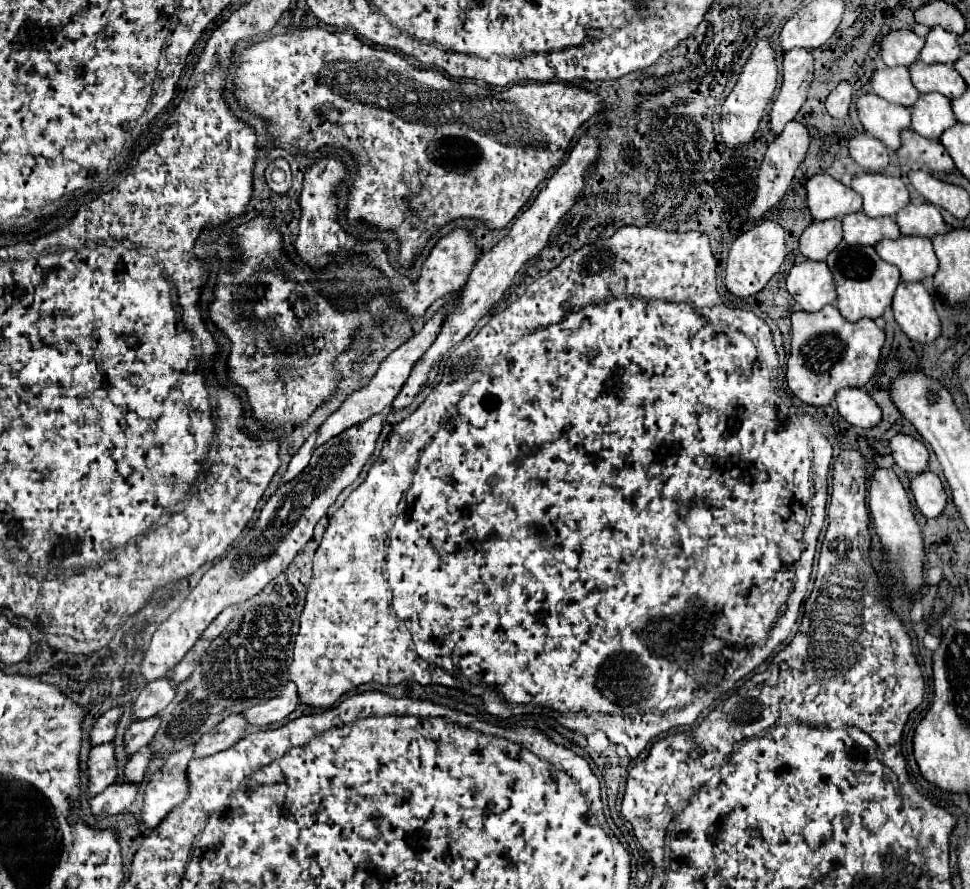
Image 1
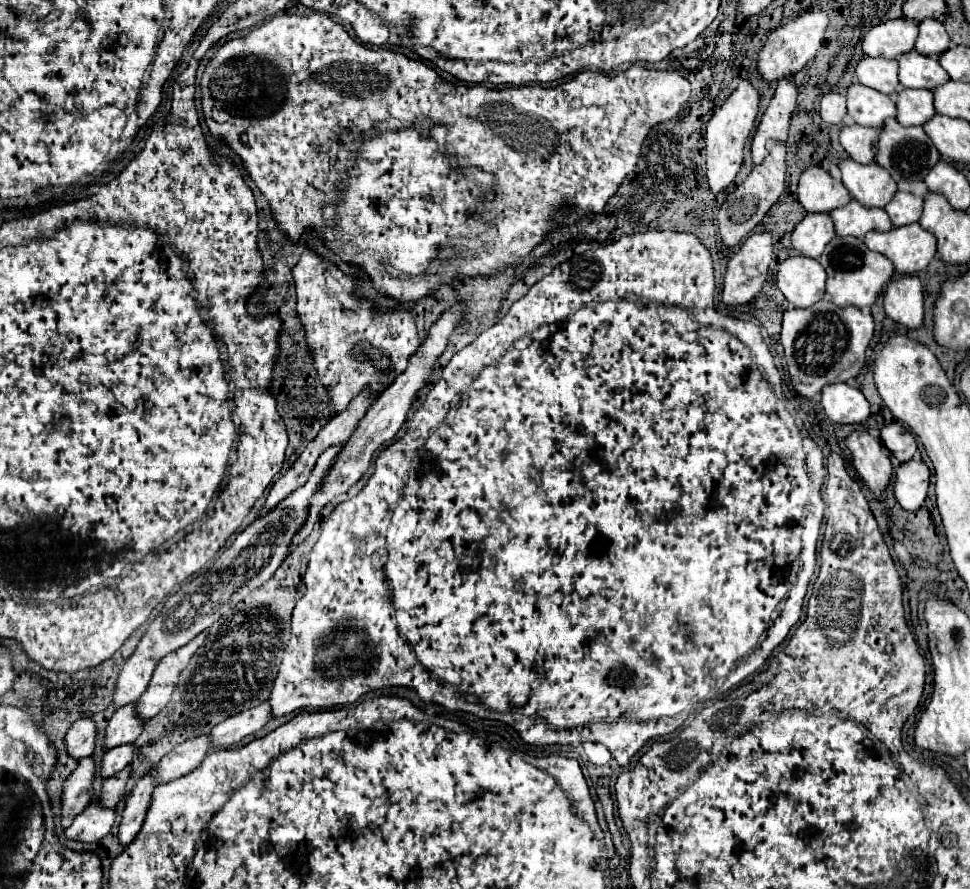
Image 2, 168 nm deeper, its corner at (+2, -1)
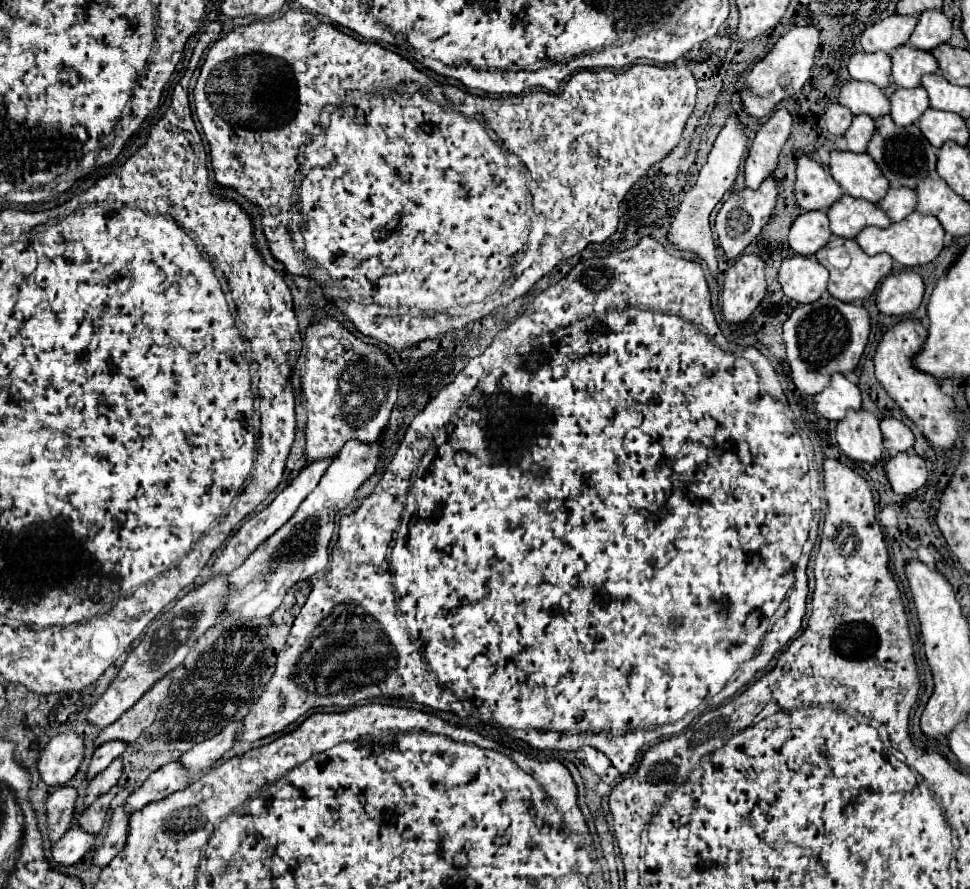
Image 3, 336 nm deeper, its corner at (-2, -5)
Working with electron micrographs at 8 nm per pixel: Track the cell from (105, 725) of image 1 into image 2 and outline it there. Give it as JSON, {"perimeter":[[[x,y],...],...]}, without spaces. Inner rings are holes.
{"perimeter":[[[82,718],[70,726],[66,732],[66,754],[74,760],[82,760],[94,752],[96,728],[94,720]]]}

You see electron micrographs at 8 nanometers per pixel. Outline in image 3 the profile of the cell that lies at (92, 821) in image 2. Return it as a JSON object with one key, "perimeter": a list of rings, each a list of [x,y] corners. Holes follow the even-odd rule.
{"perimeter":[[[72,826],[64,838],[60,838],[54,846],[52,846],[52,856],[56,862],[60,864],[76,864],[78,860],[84,858],[86,852],[90,852],[96,844],[96,838],[94,834],[86,832],[84,828],[78,828],[78,826]]]}

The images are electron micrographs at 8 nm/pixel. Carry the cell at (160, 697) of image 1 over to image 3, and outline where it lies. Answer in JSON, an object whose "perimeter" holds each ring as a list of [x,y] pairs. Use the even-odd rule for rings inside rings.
{"perimeter":[[[110,740],[110,742],[98,746],[94,756],[92,756],[90,768],[88,768],[88,778],[94,778],[98,772],[102,772],[112,760],[116,760],[126,750],[126,746],[128,744],[122,740]]]}

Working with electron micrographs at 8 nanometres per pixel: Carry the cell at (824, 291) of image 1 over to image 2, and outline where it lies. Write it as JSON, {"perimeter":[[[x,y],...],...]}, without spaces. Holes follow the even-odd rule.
{"perimeter":[[[786,258],[776,274],[776,284],[796,308],[810,308],[824,296],[826,272],[814,258]]]}

